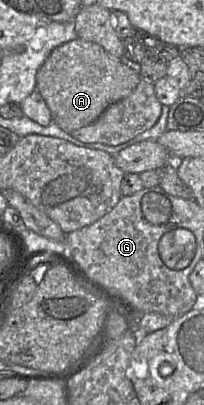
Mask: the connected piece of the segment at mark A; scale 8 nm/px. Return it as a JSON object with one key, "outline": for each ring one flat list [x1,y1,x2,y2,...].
{"outline":[[77,38,48,55,36,74,36,91,45,100,53,122,70,134,95,122,112,103,127,97,141,77,96,43]]}

